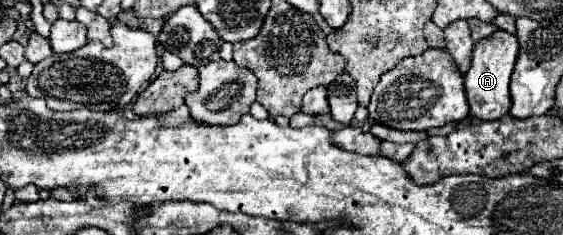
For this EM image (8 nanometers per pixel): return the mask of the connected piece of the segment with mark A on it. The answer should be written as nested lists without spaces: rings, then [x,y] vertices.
[[[496,31],[494,35],[474,45],[470,69],[464,73],[464,87],[466,87],[466,95],[470,103],[470,115],[474,115],[476,119],[496,121],[508,115],[512,105],[508,85],[510,85],[510,75],[512,75],[516,57],[518,57],[518,49],[520,45],[516,41],[516,35],[510,35],[506,31]]]

